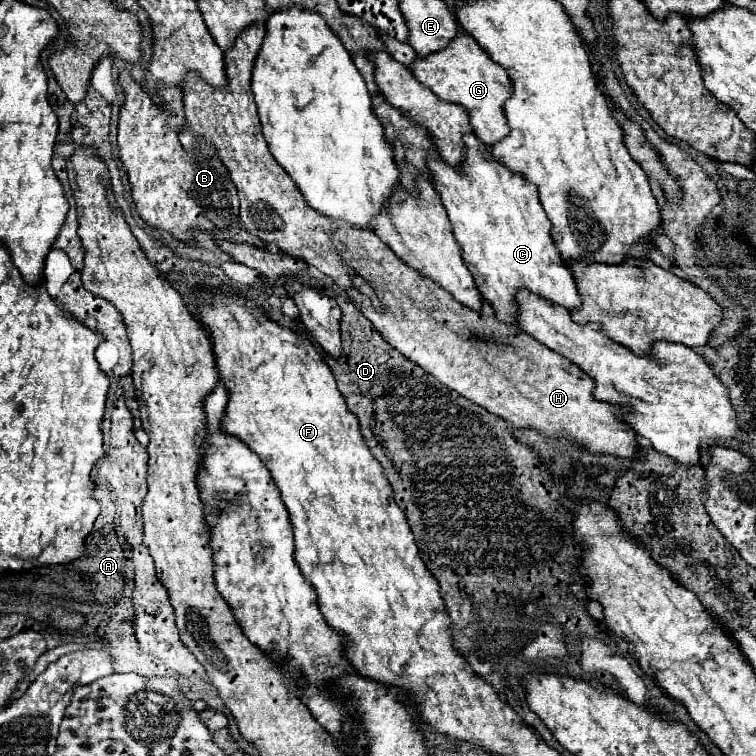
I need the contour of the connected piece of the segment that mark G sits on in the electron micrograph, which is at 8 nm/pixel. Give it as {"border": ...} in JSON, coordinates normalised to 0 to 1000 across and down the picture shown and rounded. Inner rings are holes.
{"border":[[[604,44],[604,49],[589,65],[565,75],[549,75],[541,91],[549,104],[567,115],[581,131],[615,142],[628,179],[642,192],[655,189],[671,179],[673,168],[665,152],[665,134],[676,126],[676,107],[668,91],[649,81],[649,75],[644,75],[644,70],[628,57],[623,46]]]}

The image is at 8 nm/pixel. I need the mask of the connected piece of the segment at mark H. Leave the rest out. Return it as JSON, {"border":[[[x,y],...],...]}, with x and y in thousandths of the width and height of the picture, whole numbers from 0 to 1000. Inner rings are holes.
{"border":[[[351,28],[324,36],[324,41],[311,49],[306,67],[300,65],[298,70],[300,112],[295,118],[279,115],[255,94],[242,102],[245,165],[237,179],[239,192],[250,197],[263,184],[274,184],[287,194],[290,210],[316,253],[319,292],[324,295],[324,303],[335,313],[343,313],[351,321],[364,321],[374,335],[401,343],[406,351],[414,351],[438,366],[520,462],[560,485],[586,509],[642,538],[647,546],[671,554],[687,567],[705,565],[726,578],[747,575],[761,591],[774,591],[779,599],[843,607],[843,578],[816,565],[824,554],[813,549],[808,536],[784,528],[782,517],[787,509],[763,483],[724,462],[687,433],[604,401],[586,380],[528,345],[492,303],[430,287],[414,274],[406,274],[396,247],[361,210],[353,194],[329,115],[335,81],[348,49]],[[464,361],[488,372],[507,401],[507,411],[496,411],[491,396],[464,380]]]}

